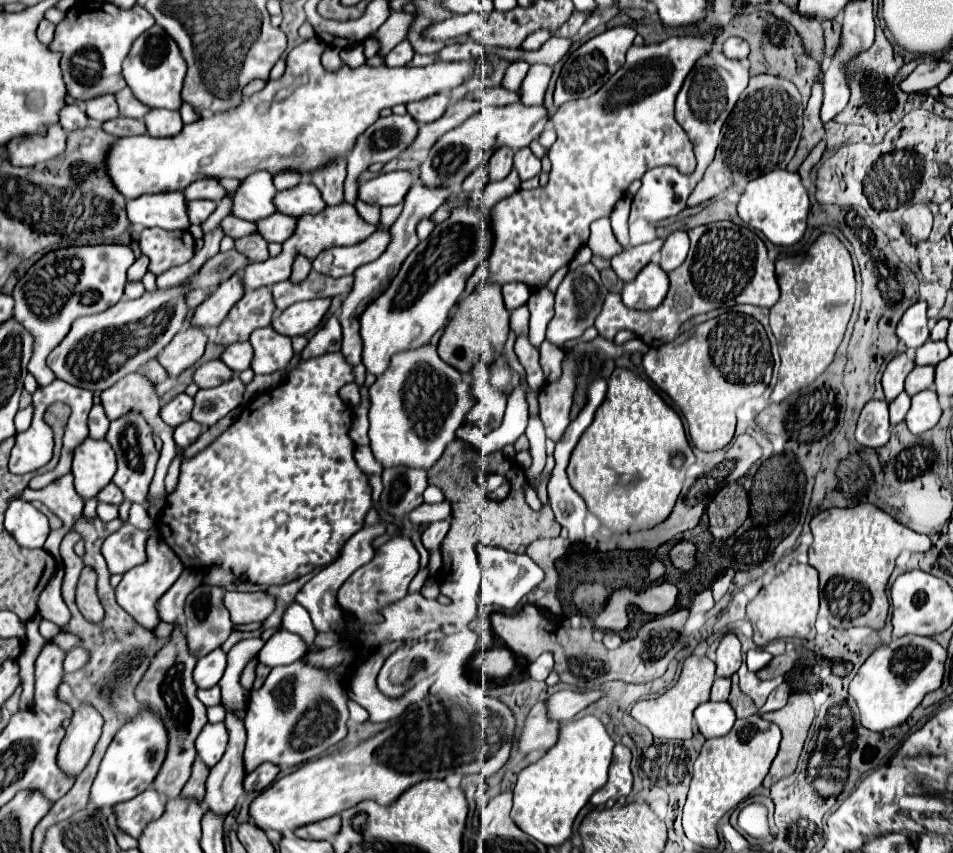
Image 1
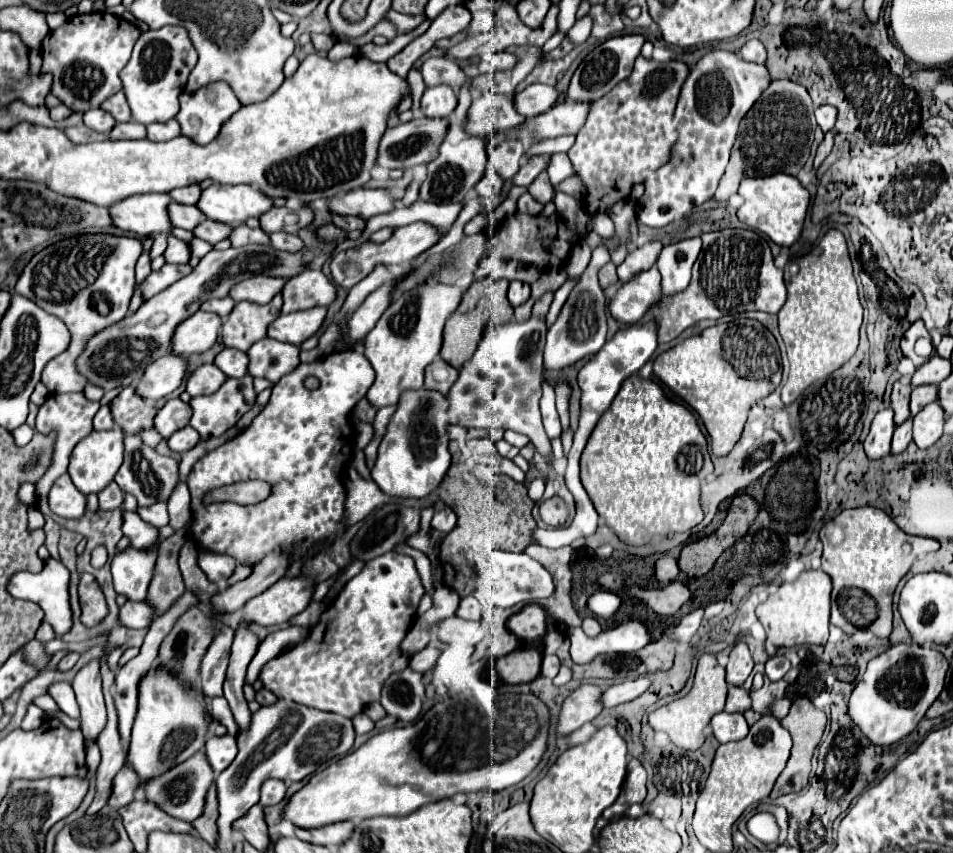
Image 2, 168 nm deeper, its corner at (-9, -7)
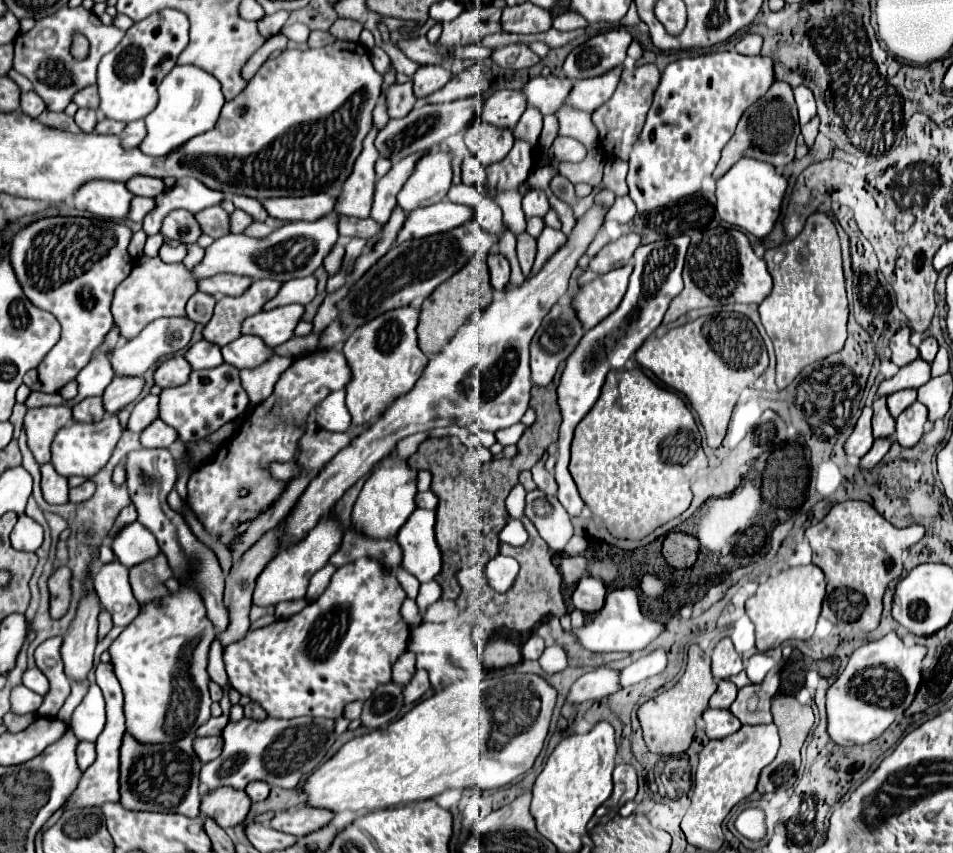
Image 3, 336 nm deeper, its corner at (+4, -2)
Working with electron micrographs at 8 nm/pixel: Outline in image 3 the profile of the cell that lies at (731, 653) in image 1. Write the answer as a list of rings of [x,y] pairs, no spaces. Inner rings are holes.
[[[722,638],[712,652],[712,676],[716,681],[720,681],[724,678],[730,678],[742,670],[744,670],[742,658],[734,650],[732,640]]]

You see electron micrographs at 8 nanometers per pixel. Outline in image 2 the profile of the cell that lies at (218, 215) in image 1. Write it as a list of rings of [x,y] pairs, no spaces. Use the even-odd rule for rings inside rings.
[[[247,245],[241,249],[227,251],[209,251],[201,263],[183,279],[161,291],[159,295],[147,299],[135,313],[127,313],[121,321],[97,331],[83,347],[81,355],[75,359],[75,369],[87,379],[87,383],[97,385],[105,391],[127,387],[143,377],[147,365],[157,357],[169,355],[173,333],[181,321],[199,311],[201,303],[213,297],[227,297],[229,291],[239,283],[255,275],[273,275],[273,277],[295,277],[303,271],[303,255],[287,255],[267,245]]]

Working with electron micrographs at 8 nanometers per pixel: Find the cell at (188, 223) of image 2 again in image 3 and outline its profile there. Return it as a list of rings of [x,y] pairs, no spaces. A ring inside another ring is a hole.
[[[132,198],[128,218],[134,220],[134,222],[142,222],[142,218],[144,218],[152,208],[154,208],[154,200],[152,200],[152,198]]]

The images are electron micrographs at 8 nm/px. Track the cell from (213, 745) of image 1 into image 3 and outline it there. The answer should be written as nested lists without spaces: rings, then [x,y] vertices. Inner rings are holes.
[[[206,736],[206,738],[194,738],[194,752],[198,754],[200,762],[210,762],[214,758],[218,758],[218,754],[222,752],[222,738],[220,736]]]

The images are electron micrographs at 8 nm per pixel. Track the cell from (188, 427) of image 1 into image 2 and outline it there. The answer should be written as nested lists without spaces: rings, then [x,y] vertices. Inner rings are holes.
[[[185,427],[185,429],[179,429],[175,435],[171,435],[167,439],[169,447],[177,453],[187,453],[189,449],[193,449],[197,443],[201,441],[201,437],[197,435],[197,431],[193,427]]]

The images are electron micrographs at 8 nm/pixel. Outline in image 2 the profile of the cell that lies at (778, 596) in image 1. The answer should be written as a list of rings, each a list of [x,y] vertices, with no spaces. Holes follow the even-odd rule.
[[[803,571],[793,583],[783,583],[765,603],[757,607],[757,617],[767,631],[767,653],[775,655],[781,647],[825,645],[829,636],[829,595],[831,579],[823,571]]]

